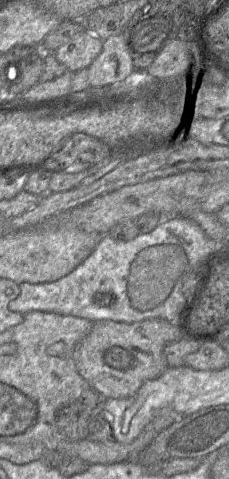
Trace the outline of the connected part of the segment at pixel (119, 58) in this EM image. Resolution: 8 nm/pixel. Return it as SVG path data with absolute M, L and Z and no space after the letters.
M123 34L103 41L101 53L88 67L89 86L104 87L123 81L135 70Z

